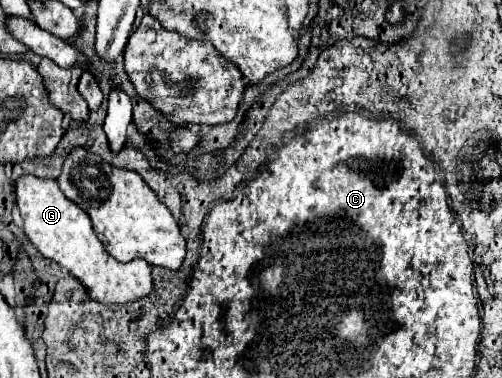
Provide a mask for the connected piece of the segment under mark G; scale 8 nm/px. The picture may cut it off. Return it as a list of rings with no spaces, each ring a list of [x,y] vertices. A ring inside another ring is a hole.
[[[22,176],[16,184],[16,206],[24,222],[24,232],[38,252],[68,268],[92,300],[100,304],[128,304],[152,294],[152,266],[144,260],[122,264],[112,258],[96,238],[88,214],[84,214],[84,210],[80,210],[72,200],[64,198],[56,180]]]

